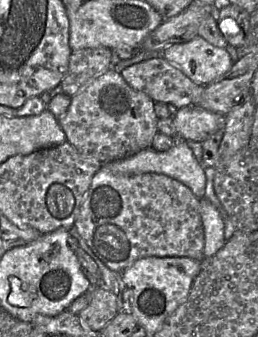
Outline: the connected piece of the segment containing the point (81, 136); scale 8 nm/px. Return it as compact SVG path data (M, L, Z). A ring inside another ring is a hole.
M113 68L85 83L71 97L71 103L58 123L66 141L81 154L102 164L127 158L151 147L158 133L155 102L145 93L132 88Z

